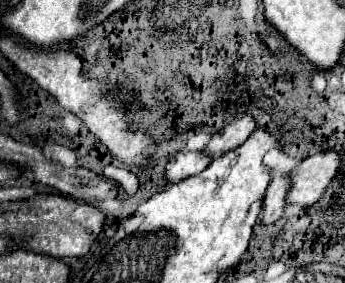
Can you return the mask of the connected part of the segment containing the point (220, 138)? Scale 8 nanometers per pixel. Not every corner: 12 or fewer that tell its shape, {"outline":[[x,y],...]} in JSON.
{"outline":[[249,115],[211,137],[203,153],[219,157],[241,145],[253,131]]}

